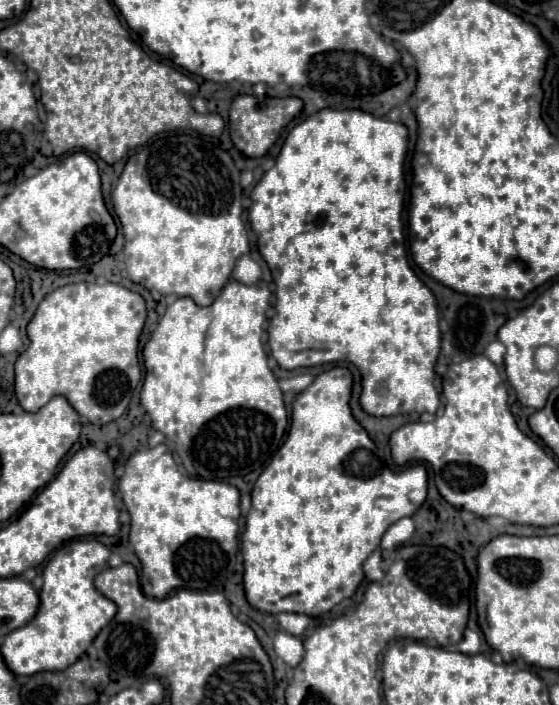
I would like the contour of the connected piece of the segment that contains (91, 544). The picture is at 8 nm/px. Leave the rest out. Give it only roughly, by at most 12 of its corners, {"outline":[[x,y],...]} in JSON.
{"outline":[[71,540],[37,616],[1,642],[13,674],[69,668],[117,606],[93,586],[111,550]]}

